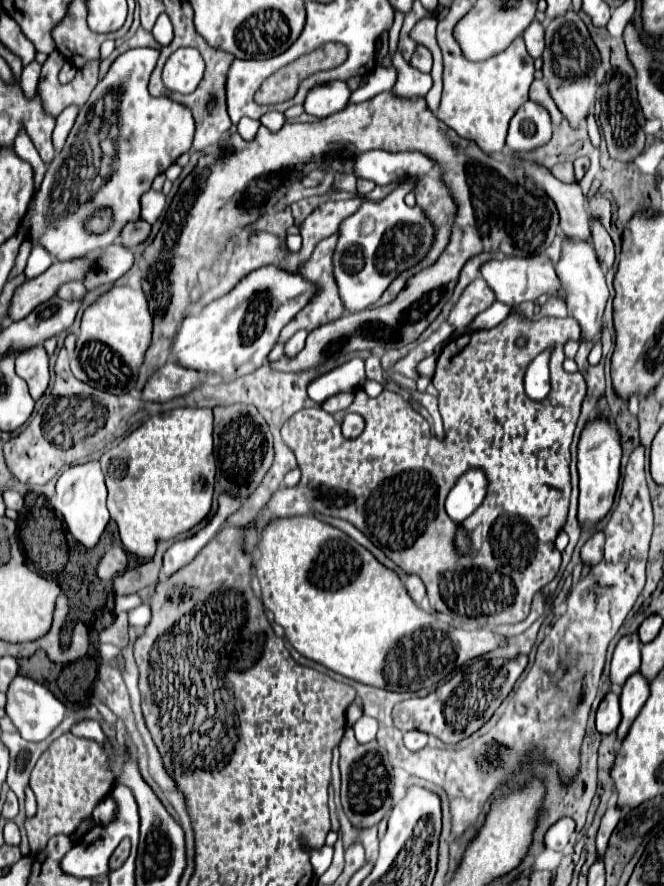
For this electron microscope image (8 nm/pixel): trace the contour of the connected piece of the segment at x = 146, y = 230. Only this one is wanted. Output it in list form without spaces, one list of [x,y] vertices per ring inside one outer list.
[[[136,220],[132,224],[126,224],[122,230],[122,244],[128,248],[134,248],[142,242],[146,242],[146,238],[150,236],[152,226],[146,220]]]

